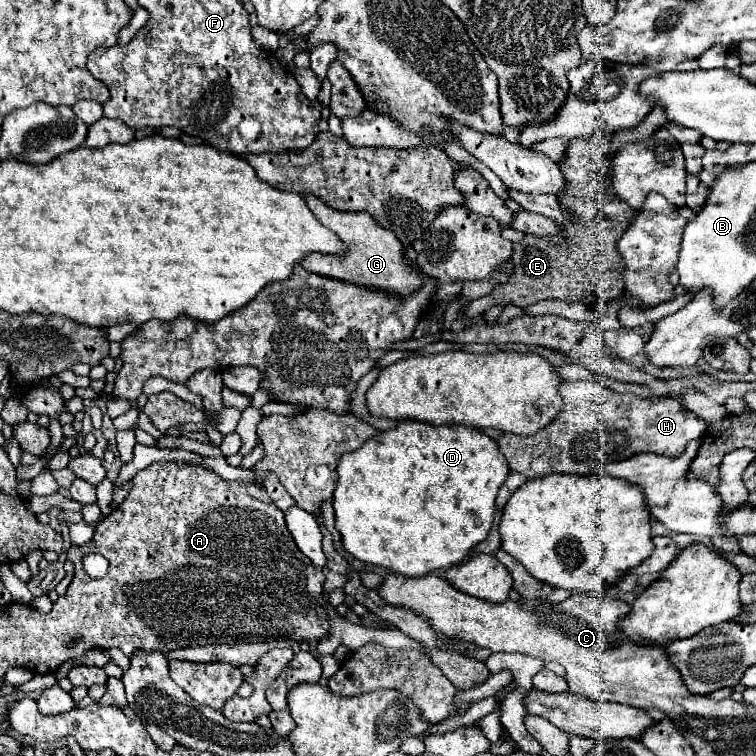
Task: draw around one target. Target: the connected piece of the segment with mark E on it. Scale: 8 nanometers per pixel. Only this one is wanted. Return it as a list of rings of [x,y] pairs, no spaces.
[[[598,132],[592,138],[594,140],[572,140],[566,148],[564,160],[558,164],[566,178],[564,194],[558,194],[558,202],[560,206],[568,206],[568,210],[572,210],[572,214],[576,214],[576,218],[582,220],[582,226],[560,226],[564,230],[562,244],[548,242],[546,238],[524,236],[520,244],[514,244],[514,276],[510,278],[510,282],[506,282],[504,286],[496,288],[492,294],[480,300],[472,300],[464,312],[466,318],[476,318],[480,312],[486,312],[490,306],[498,302],[528,306],[540,300],[556,298],[564,302],[582,302],[590,308],[602,308],[604,304],[624,294],[624,264],[616,244],[624,234],[628,222],[616,222],[604,216],[600,210],[598,196],[598,190],[604,184],[600,172],[610,162],[612,136],[606,132]]]

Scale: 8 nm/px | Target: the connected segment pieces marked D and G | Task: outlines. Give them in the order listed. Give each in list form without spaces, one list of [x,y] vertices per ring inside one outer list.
[[[402,420],[396,424],[396,428],[392,430],[382,430],[376,436],[372,436],[368,442],[364,442],[364,446],[360,446],[356,452],[352,454],[344,454],[338,462],[338,482],[336,482],[336,490],[334,490],[334,512],[336,512],[336,528],[342,534],[342,544],[344,550],[350,552],[352,556],[356,556],[358,560],[366,562],[366,564],[374,564],[374,566],[382,566],[392,570],[394,574],[400,576],[410,576],[410,578],[418,578],[424,574],[430,574],[434,570],[440,568],[450,568],[458,562],[462,562],[470,548],[474,548],[478,542],[482,542],[488,536],[490,524],[494,520],[494,512],[496,512],[496,494],[502,486],[502,482],[508,478],[510,470],[508,470],[508,462],[504,462],[504,454],[500,454],[500,450],[496,450],[496,440],[492,440],[490,436],[486,436],[482,430],[478,428],[470,428],[470,426],[462,426],[462,424],[442,424],[442,426],[434,426],[434,424],[424,424],[420,420]]]
[[[302,194],[302,198],[306,200],[312,214],[320,220],[320,224],[330,228],[346,244],[346,252],[342,256],[340,254],[336,256],[334,254],[308,254],[308,258],[304,258],[300,266],[304,266],[306,270],[314,274],[332,276],[332,278],[340,278],[340,280],[348,280],[348,282],[364,284],[364,286],[376,286],[376,288],[396,292],[396,294],[410,294],[412,290],[420,288],[422,274],[420,270],[412,270],[410,266],[406,266],[404,254],[402,254],[402,242],[396,238],[396,234],[392,234],[392,230],[384,230],[382,226],[378,226],[372,214],[332,210],[330,206],[324,206],[320,198],[312,198],[312,194]]]

